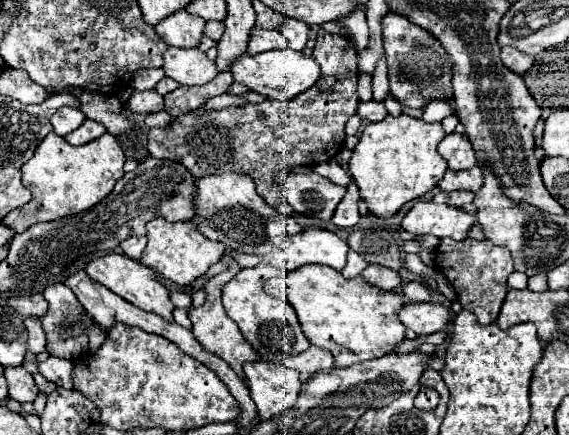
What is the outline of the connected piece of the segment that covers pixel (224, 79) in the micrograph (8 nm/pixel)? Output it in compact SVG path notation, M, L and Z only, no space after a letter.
M226 70L226 72L220 72L214 80L210 80L210 84L204 84L204 86L180 86L180 88L176 88L170 94L164 96L164 110L172 118L188 114L188 112L200 108L208 98L224 94L232 82L234 82L232 72Z

